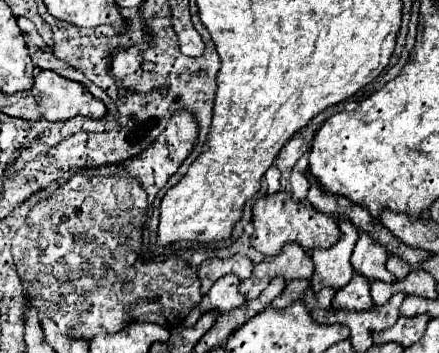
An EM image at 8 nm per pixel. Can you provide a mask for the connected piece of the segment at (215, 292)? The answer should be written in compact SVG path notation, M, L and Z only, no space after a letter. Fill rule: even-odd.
M228 274L228 276L222 276L212 288L210 292L202 298L202 302L194 308L194 312L190 312L186 318L184 318L184 326L194 326L198 322L198 318L206 312L232 312L234 308L240 308L246 300L244 296L238 292L238 278L234 274Z

